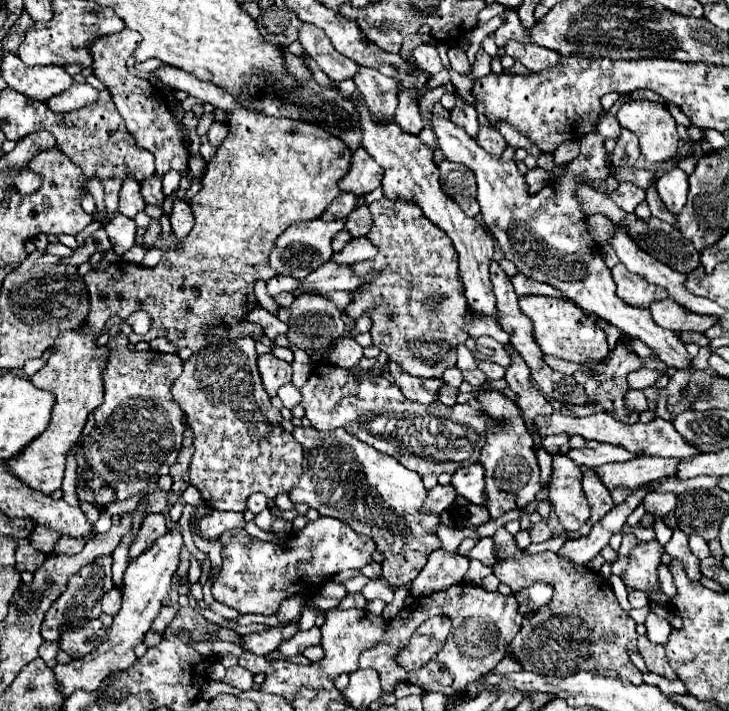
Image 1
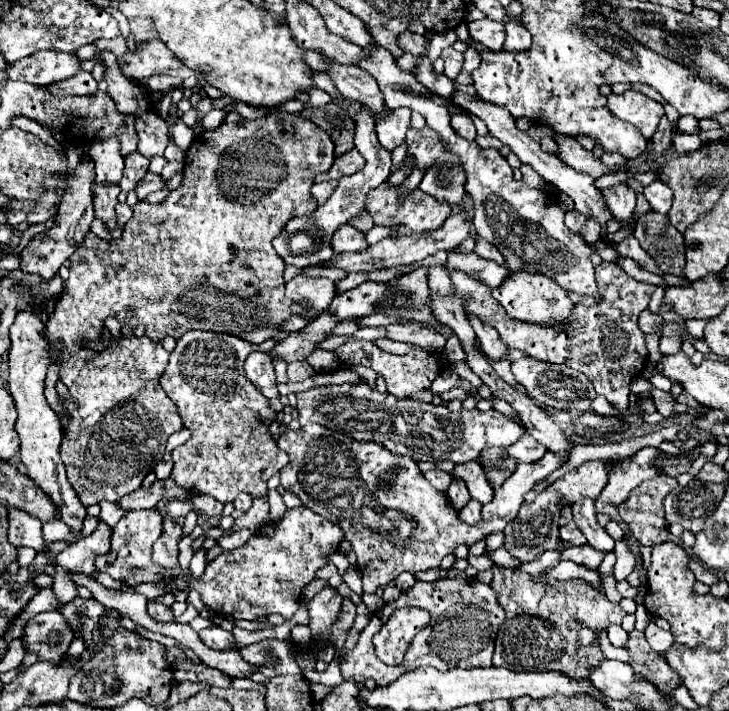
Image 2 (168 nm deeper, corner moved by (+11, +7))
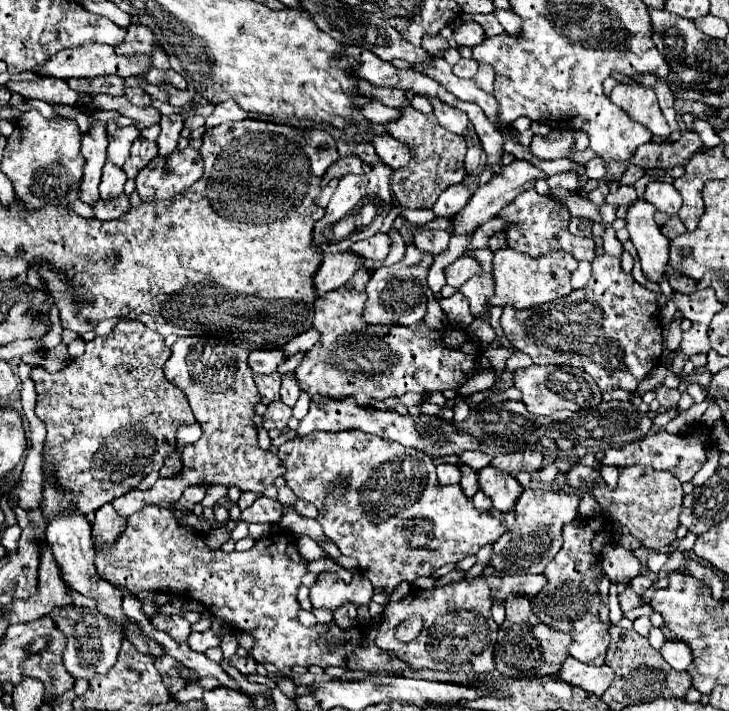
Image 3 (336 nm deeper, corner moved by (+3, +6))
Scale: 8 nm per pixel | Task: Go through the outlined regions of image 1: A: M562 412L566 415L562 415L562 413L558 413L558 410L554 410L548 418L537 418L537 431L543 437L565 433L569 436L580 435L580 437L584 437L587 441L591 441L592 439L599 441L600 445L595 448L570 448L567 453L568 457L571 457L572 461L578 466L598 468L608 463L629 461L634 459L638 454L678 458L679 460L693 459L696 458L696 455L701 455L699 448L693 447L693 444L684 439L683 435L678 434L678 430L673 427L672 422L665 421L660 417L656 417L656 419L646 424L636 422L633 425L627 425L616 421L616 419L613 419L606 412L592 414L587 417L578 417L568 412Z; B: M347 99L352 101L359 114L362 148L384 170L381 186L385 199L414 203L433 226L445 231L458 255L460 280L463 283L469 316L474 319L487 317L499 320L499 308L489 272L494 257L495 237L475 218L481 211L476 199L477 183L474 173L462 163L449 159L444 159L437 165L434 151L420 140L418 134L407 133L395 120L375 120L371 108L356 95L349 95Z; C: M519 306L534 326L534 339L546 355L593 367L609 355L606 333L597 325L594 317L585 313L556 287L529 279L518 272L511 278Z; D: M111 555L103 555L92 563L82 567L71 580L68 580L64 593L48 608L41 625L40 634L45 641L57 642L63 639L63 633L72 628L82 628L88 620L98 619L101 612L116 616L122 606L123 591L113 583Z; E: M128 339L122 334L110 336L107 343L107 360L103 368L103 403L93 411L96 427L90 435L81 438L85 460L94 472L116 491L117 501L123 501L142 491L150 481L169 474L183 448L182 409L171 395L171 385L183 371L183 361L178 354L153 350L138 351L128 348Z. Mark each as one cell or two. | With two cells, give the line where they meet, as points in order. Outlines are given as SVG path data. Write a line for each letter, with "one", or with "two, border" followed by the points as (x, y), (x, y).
A: two, border (600, 443), (611, 442), (620, 444), (628, 450), (639, 453)
B: two, border (438, 165), (438, 181), (441, 190), (469, 216), (474, 218)
C: two, border (519, 298), (530, 294), (552, 295), (564, 298)
D: two, border (114, 586), (101, 596), (100, 607), (102, 611)
E: one

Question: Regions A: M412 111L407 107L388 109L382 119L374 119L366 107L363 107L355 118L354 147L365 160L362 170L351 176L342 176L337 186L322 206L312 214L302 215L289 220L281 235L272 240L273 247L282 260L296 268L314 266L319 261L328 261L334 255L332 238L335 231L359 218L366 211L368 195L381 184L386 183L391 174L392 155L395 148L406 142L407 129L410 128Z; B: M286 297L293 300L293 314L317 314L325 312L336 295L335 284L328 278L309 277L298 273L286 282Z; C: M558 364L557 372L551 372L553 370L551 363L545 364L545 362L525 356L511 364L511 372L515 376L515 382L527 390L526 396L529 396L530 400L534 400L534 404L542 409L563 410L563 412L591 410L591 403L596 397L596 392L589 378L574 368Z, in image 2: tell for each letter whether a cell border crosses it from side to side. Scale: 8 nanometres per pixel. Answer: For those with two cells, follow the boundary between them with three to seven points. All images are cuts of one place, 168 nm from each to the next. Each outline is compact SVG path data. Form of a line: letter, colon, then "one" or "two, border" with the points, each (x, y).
A: two, border (375, 119), (373, 130), (377, 141), (390, 153)
B: one
C: one

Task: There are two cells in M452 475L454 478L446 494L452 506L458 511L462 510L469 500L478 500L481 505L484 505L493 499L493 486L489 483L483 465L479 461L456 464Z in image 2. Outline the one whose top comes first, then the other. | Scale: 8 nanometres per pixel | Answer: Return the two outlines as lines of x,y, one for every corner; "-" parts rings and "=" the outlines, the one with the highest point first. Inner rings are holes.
479,461
456,464
456,468
452,470
452,475
454,478
461,478
465,481
471,499
478,500
481,505
487,504
493,499
493,486
489,483
483,465
=
453,478
446,494
449,496
452,506
458,511
462,510
469,500
472,500
469,491
467,491
465,481
461,480
461,478

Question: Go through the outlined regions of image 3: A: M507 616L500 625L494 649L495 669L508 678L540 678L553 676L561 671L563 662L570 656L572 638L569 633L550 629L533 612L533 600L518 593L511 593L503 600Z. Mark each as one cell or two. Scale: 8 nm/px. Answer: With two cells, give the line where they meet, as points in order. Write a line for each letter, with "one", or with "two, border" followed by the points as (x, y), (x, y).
A: one

